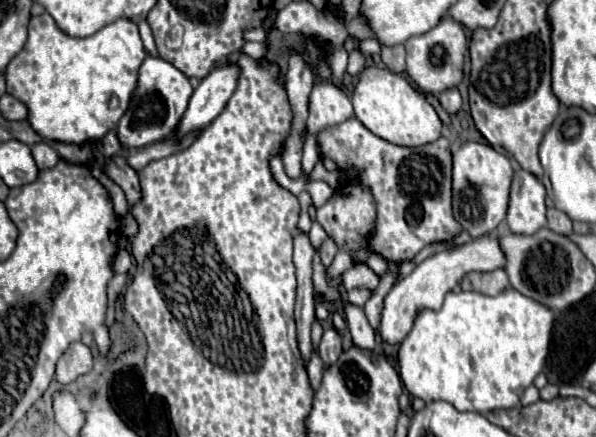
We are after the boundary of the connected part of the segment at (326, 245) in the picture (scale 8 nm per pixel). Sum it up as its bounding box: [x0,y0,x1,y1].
[317,238,337,268]

